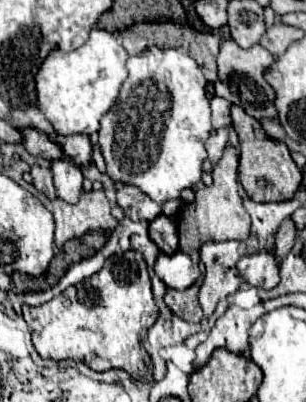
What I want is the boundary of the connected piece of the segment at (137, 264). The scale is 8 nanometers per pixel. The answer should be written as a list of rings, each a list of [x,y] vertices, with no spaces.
[[[124,252],[122,256],[112,256],[106,260],[104,268],[94,276],[70,286],[50,302],[42,306],[22,306],[24,320],[34,336],[34,348],[40,358],[48,360],[80,360],[92,370],[103,372],[111,368],[126,370],[136,380],[148,380],[147,353],[142,350],[141,341],[147,338],[147,332],[158,318],[158,306],[150,290],[150,280],[146,274],[146,262],[140,252]]]

